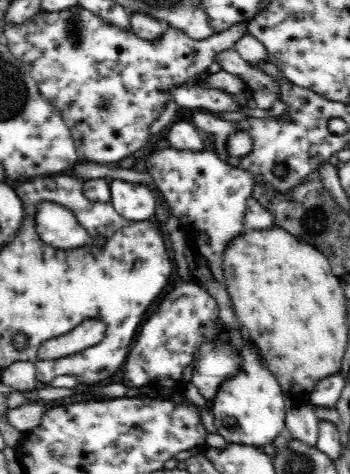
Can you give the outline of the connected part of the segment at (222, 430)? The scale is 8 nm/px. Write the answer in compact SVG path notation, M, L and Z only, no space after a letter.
M221 324L221 332L217 334L215 340L223 342L225 346L231 346L235 352L239 352L241 358L241 366L237 370L237 374L225 378L219 384L217 396L211 402L211 410L213 410L213 418L215 418L215 428L217 432L229 442L235 444L247 444L247 446L267 446L271 444L271 440L275 436L279 436L285 430L285 412L287 412L287 402L285 402L285 392L283 386L279 384L279 380L271 374L269 368L265 368L263 364L263 354L259 350L259 346L245 338L241 330L237 330L235 326L229 324Z

